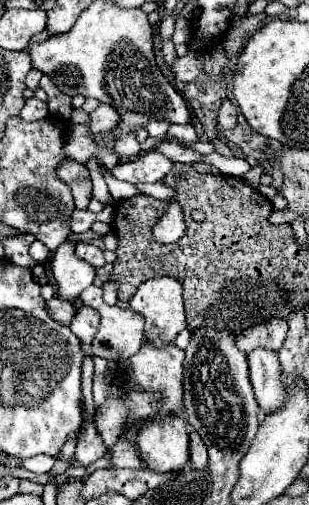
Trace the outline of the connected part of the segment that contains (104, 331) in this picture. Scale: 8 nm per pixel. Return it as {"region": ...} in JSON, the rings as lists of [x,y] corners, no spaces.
{"region":[[[91,285],[89,289],[85,289],[81,293],[81,303],[95,309],[99,313],[99,317],[101,317],[99,331],[97,331],[97,335],[93,339],[93,353],[95,355],[99,355],[103,359],[109,359],[109,361],[125,361],[125,359],[129,359],[131,355],[135,355],[141,349],[143,339],[145,339],[145,335],[143,335],[145,321],[143,321],[143,317],[139,313],[135,313],[133,309],[119,309],[117,305],[113,305],[113,307],[107,305],[103,301],[101,287],[95,287],[95,285]]]}

